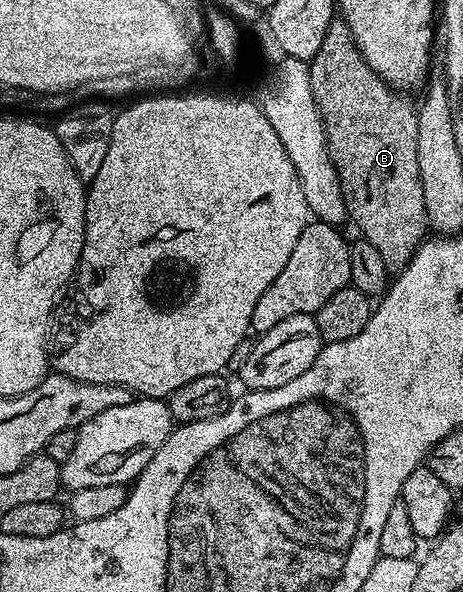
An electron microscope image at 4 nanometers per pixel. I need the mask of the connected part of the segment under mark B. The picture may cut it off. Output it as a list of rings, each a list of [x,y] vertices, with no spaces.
[[[335,18],[330,23],[328,34],[324,34],[324,42],[320,42],[320,50],[316,50],[316,54],[308,63],[310,66],[310,81],[312,82],[312,98],[316,98],[316,106],[326,135],[326,145],[330,151],[334,169],[338,172],[340,178],[340,186],[346,199],[346,215],[351,221],[354,219],[355,226],[362,231],[359,232],[361,239],[372,242],[372,246],[376,246],[376,250],[379,251],[384,258],[384,262],[392,270],[401,270],[405,268],[414,251],[421,246],[422,241],[427,239],[428,236],[428,221],[424,210],[424,186],[420,186],[420,162],[416,154],[418,114],[415,101],[410,101],[406,97],[409,95],[403,94],[399,89],[391,88],[389,84],[384,83],[376,74],[376,70],[372,70],[372,66],[368,66],[368,62],[362,57],[356,42],[352,38],[352,30],[347,26],[345,20],[341,18]]]

